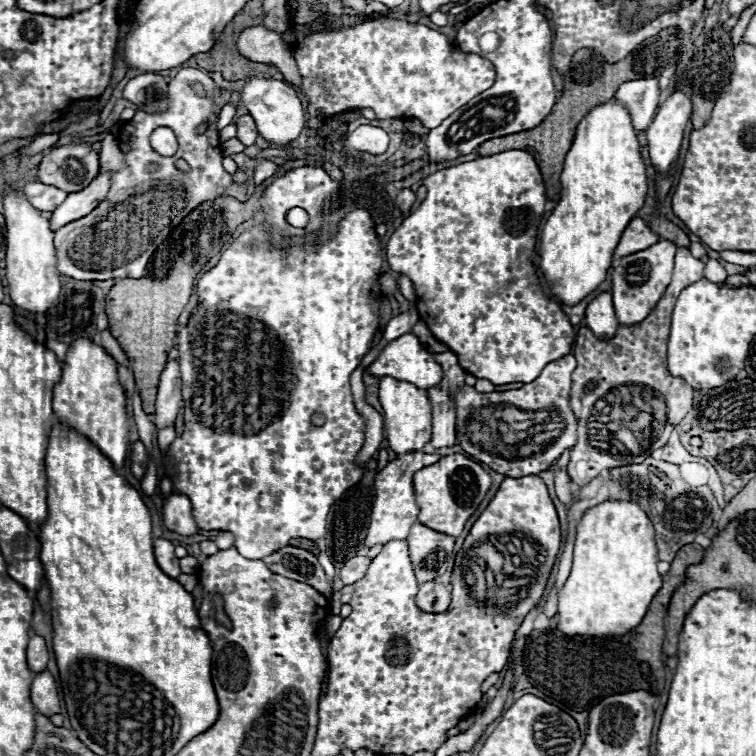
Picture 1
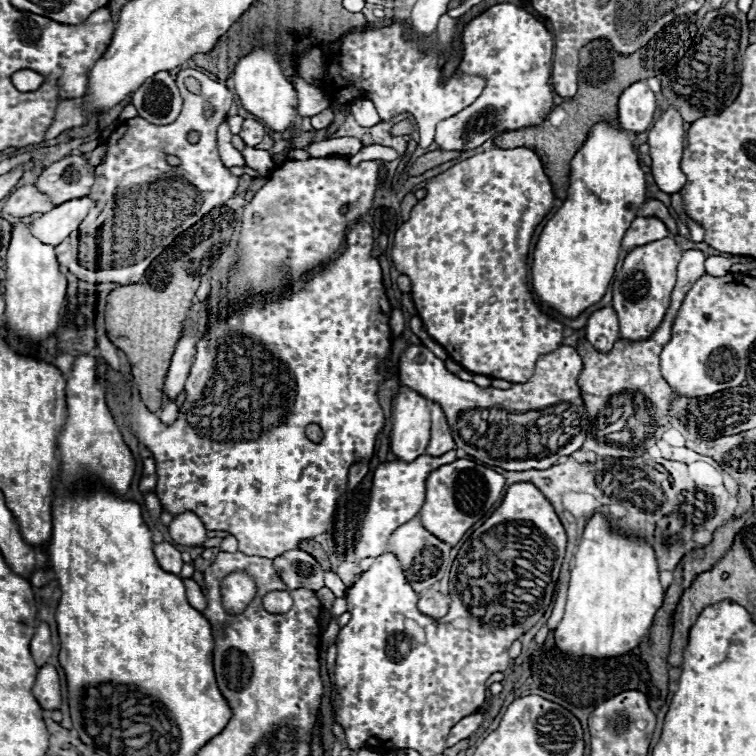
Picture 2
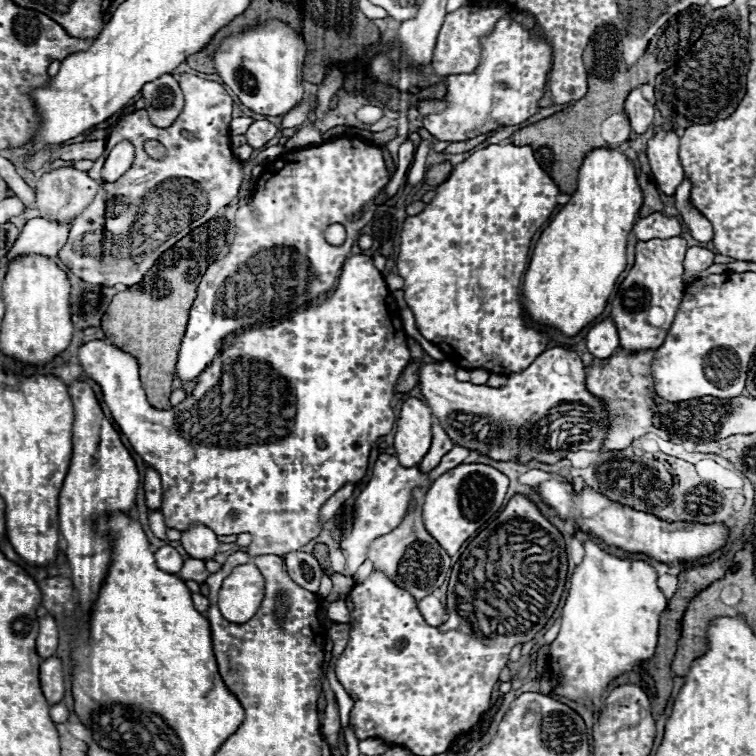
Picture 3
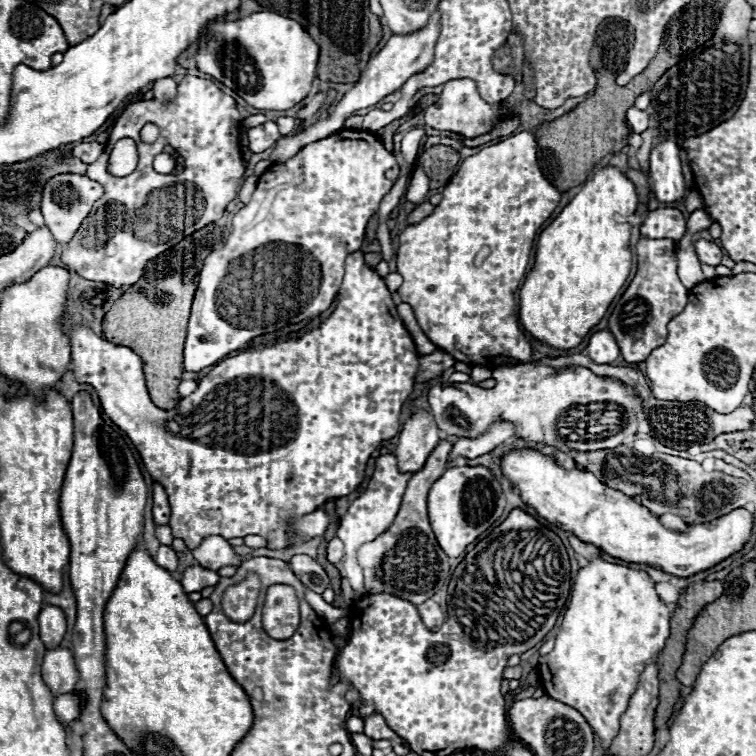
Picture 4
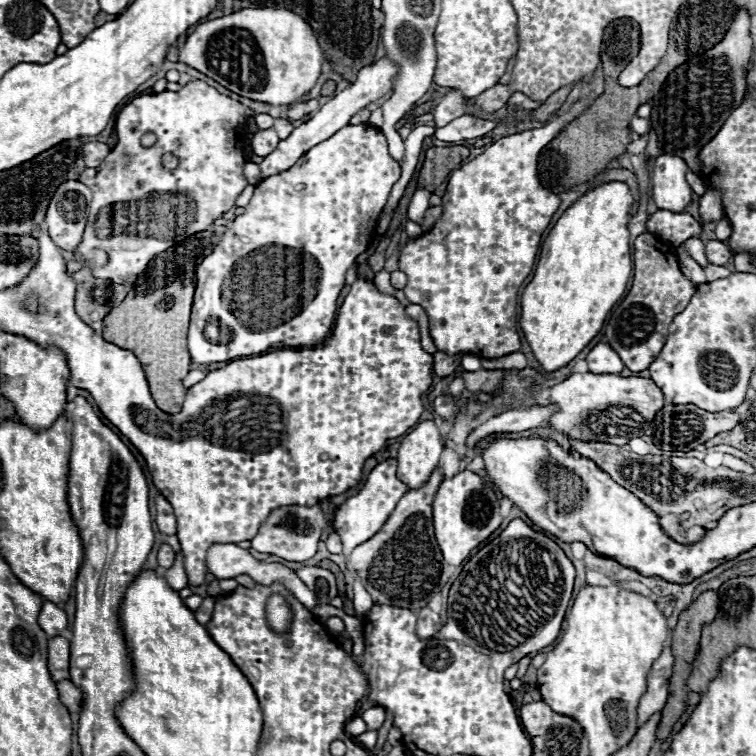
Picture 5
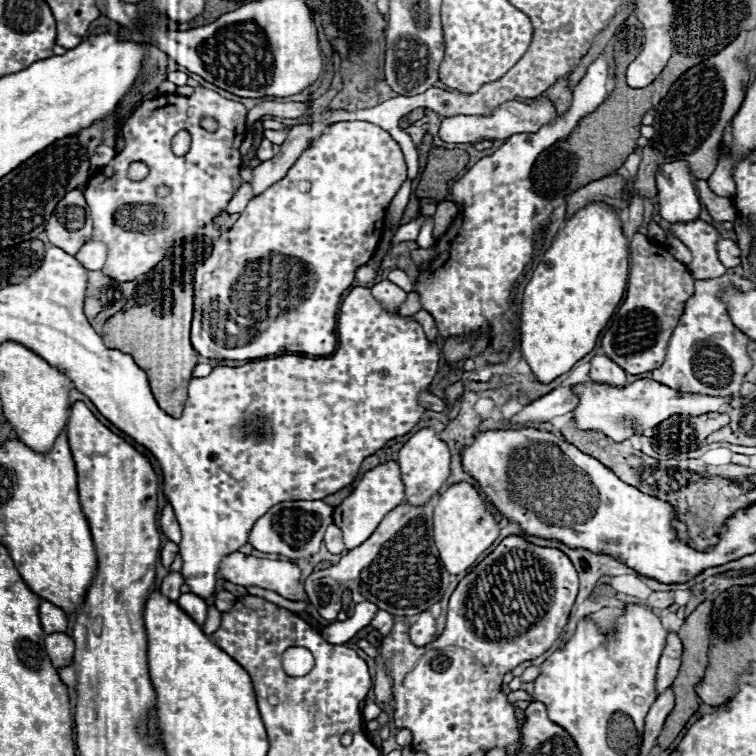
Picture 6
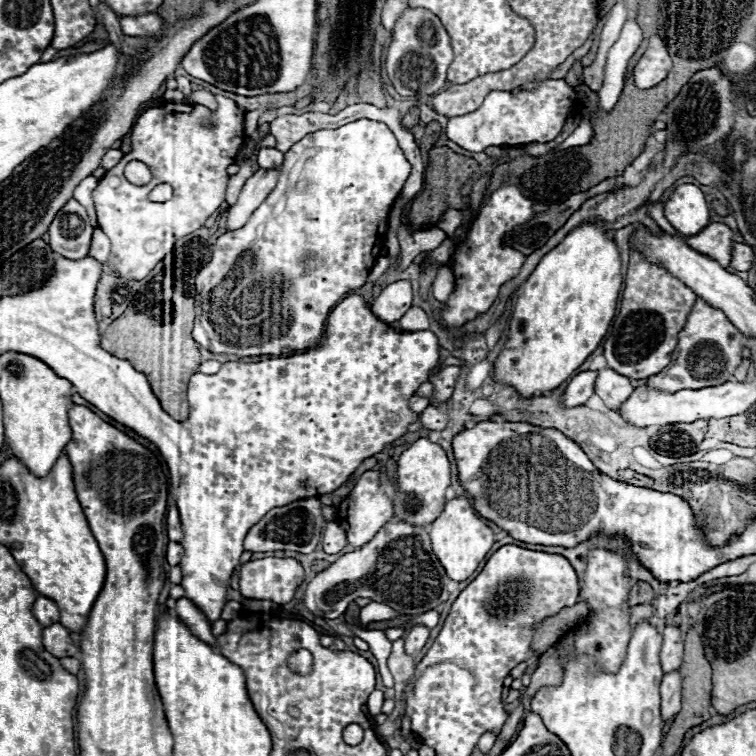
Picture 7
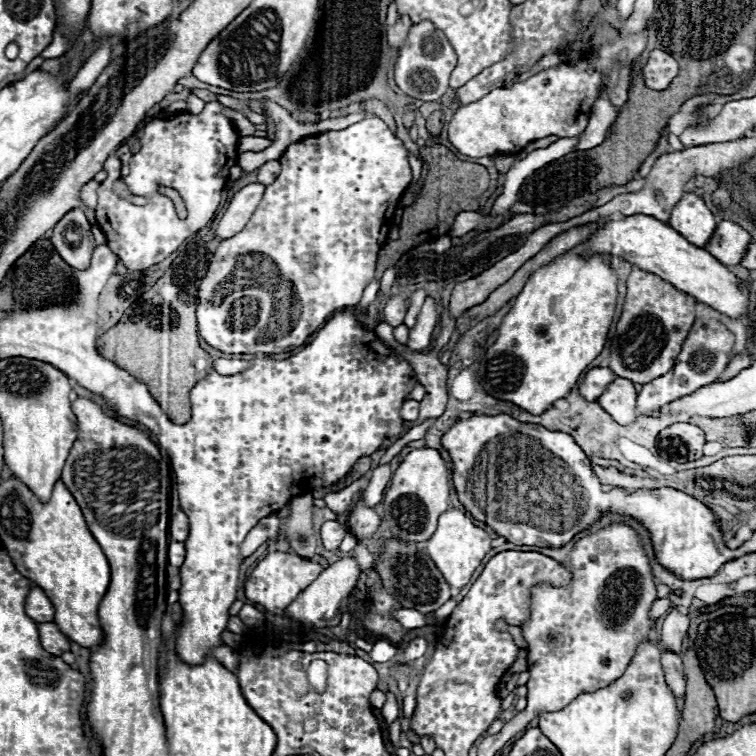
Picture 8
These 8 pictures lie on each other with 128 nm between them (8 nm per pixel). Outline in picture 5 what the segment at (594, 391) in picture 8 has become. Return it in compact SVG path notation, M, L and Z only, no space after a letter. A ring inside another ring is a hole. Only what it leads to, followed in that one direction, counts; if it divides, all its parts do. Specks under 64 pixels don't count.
M526 406L526 408L516 408L508 410L504 414L498 414L490 418L488 422L480 424L470 436L468 436L468 446L476 446L484 436L494 434L494 432L522 432L528 428L542 426L548 422L548 418L556 412L556 406Z

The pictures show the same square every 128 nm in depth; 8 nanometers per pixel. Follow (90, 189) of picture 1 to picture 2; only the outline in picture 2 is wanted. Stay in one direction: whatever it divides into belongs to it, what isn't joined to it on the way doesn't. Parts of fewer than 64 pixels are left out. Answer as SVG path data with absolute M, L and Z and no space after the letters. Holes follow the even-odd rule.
M90 196L64 202L30 224L32 236L40 238L40 242L48 242L50 246L58 246L64 238L70 236L70 232L74 232L80 226L90 208Z

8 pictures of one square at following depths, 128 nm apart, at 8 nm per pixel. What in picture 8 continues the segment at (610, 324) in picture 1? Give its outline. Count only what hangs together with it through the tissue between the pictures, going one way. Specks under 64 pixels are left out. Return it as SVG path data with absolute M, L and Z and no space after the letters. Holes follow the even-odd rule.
M616 378L598 398L598 402L622 426L630 426L636 420L636 390L634 384L626 378Z

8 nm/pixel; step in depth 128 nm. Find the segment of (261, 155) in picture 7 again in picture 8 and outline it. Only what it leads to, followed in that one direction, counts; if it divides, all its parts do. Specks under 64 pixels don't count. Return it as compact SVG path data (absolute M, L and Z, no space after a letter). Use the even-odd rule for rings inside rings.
M272 160L272 162L266 162L258 168L258 182L264 184L264 186L270 186L280 174L280 162L278 160Z

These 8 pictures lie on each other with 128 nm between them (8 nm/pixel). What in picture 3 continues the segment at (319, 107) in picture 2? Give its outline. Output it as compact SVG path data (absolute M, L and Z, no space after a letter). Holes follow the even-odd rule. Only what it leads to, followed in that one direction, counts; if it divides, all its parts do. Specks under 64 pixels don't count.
M300 104L296 106L292 112L288 112L282 120L282 128L294 128L294 126L302 126L308 120L308 114L314 110L314 104Z

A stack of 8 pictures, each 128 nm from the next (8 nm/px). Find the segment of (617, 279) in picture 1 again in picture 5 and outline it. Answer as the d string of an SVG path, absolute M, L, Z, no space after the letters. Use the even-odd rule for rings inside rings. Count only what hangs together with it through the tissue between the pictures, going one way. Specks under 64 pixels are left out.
M640 234L634 240L634 278L632 288L620 306L614 310L612 318L604 330L604 342L608 342L622 358L624 366L632 372L646 370L656 354L664 348L668 338L668 324L674 320L680 310L686 308L696 286L684 278L680 272L678 258L674 254L674 246L662 242L652 234Z

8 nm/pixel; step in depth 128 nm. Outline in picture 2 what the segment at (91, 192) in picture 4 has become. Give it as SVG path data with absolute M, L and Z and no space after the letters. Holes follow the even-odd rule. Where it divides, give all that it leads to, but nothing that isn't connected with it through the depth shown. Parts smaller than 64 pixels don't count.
M66 156L40 174L36 188L42 194L48 194L54 206L60 206L60 202L88 196L92 184L94 168L88 160L82 156Z

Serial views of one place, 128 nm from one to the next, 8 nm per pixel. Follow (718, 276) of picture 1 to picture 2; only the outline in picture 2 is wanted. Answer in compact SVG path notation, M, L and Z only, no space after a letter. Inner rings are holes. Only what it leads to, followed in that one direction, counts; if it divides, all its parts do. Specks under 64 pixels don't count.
M708 256L706 258L706 272L712 276L726 276L730 272L732 260L722 256Z

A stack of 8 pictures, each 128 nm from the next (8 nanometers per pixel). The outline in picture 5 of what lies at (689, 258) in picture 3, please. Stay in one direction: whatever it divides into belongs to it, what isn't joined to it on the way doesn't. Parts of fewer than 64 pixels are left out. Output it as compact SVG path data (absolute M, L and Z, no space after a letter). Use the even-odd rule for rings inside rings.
M708 240L708 242L706 242L706 258L708 258L708 262L722 266L722 264L726 264L732 256L734 256L734 252L732 252L730 246L724 244L722 240Z

